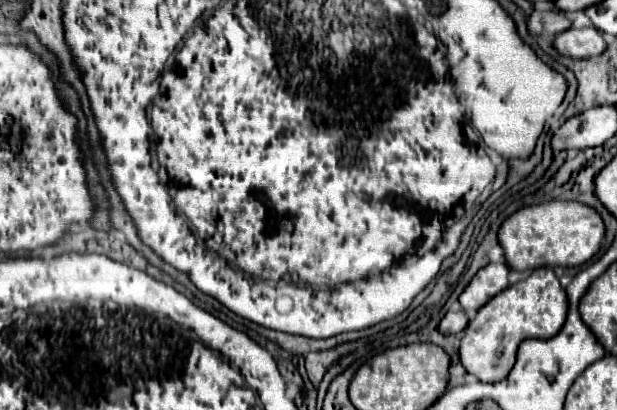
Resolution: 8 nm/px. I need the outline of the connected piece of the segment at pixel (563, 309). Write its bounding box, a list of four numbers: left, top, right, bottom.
[460,266,568,382]

